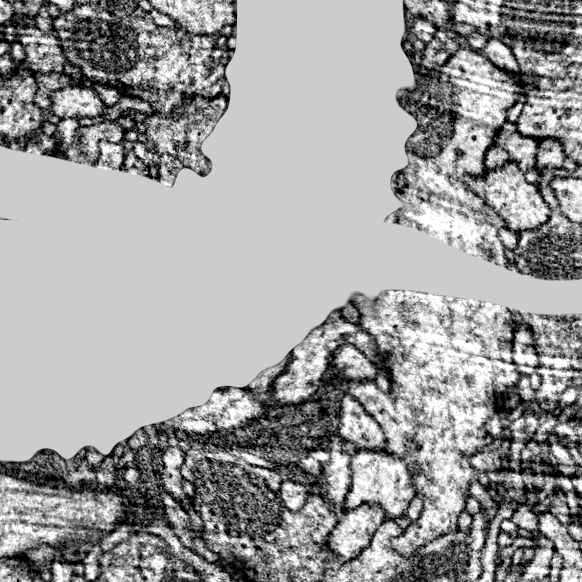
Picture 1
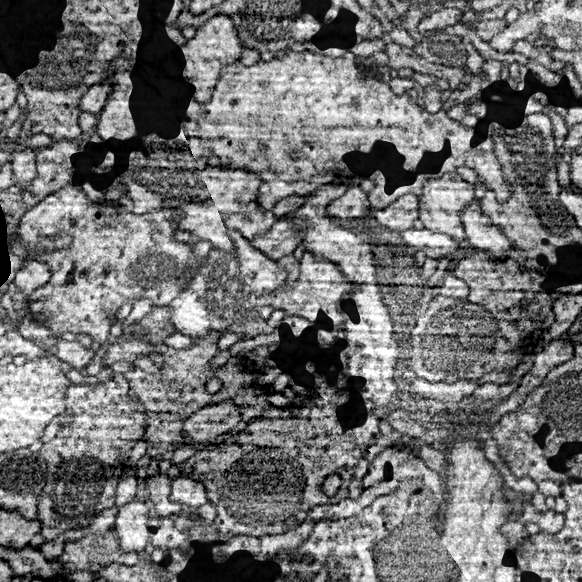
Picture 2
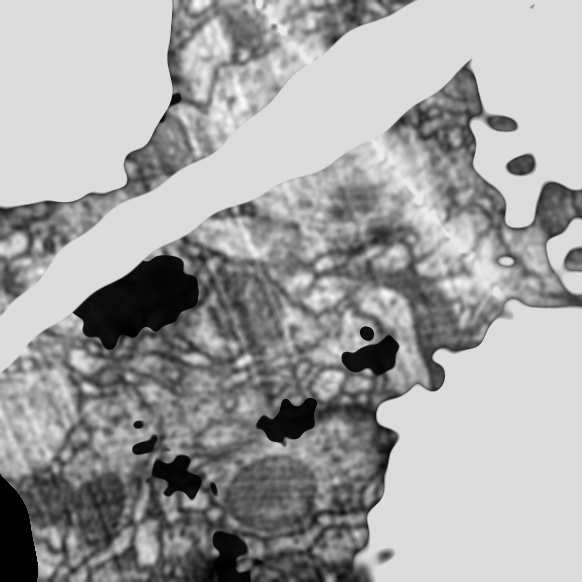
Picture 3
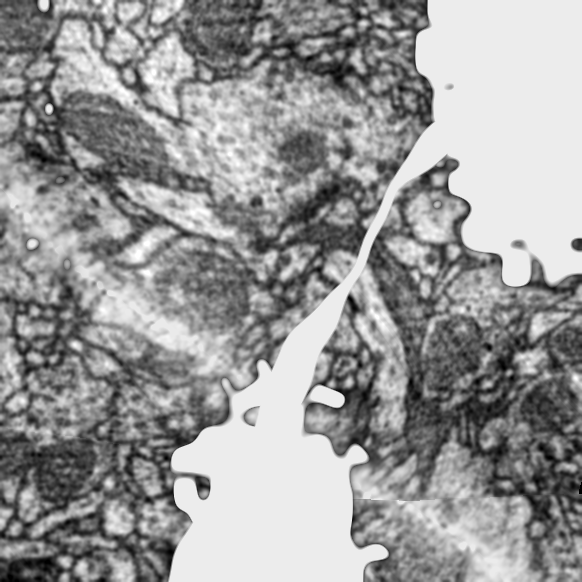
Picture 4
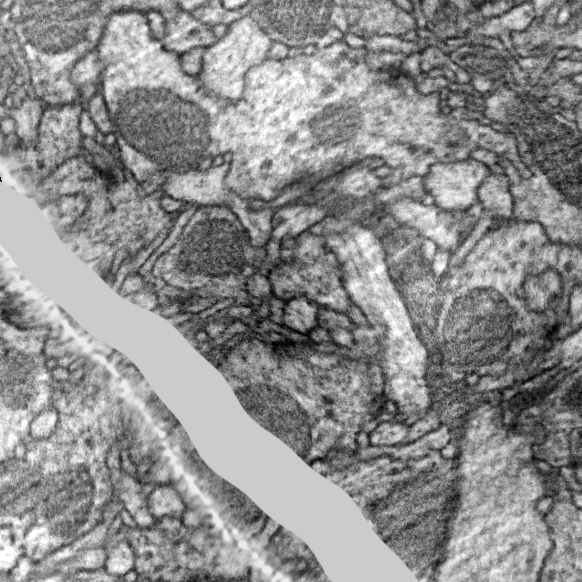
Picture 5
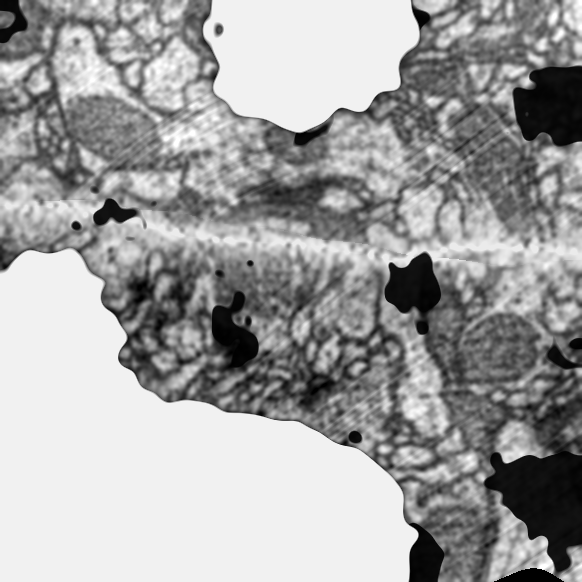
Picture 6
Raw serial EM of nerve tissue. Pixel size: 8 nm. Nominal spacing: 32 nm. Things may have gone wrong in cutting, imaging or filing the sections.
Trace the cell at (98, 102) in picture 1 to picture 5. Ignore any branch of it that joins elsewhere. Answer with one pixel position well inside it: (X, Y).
(121, 558)

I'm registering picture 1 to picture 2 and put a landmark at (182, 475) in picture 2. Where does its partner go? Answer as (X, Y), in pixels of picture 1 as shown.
(124, 153)

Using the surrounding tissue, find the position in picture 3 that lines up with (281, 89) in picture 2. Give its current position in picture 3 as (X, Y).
(274, 80)

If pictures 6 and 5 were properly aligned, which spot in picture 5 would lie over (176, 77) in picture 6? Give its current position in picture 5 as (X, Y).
(239, 63)

